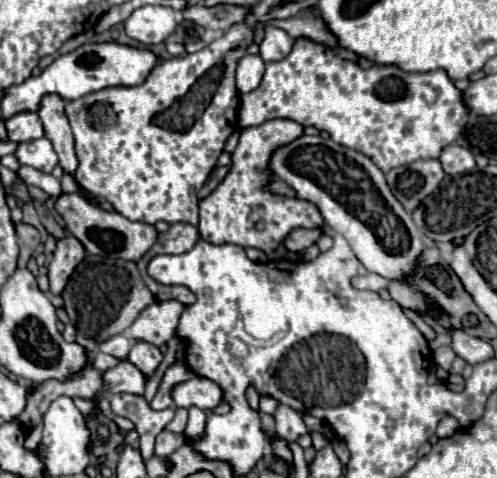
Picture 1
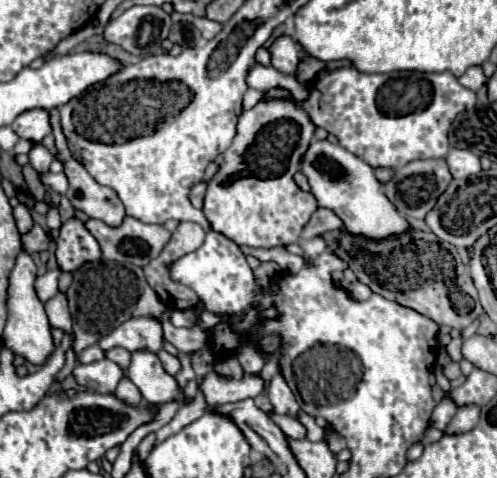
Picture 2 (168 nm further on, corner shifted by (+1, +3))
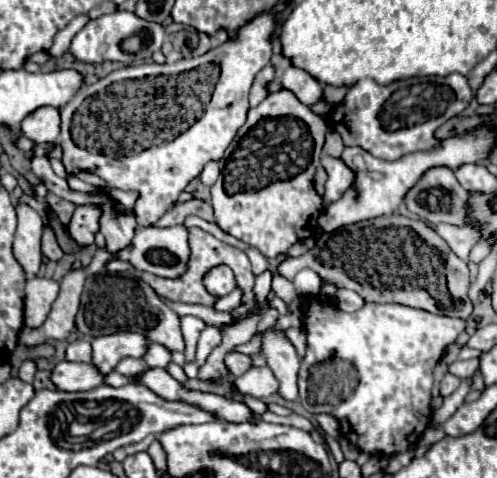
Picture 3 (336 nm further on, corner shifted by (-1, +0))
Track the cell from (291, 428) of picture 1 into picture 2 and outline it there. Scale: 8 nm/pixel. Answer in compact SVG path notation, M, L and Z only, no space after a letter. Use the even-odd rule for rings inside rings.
M276 373L270 379L270 387L268 387L268 397L274 405L274 411L280 415L292 415L296 417L300 411L300 405L294 397L294 393L290 391L290 387L286 385L286 379L282 377L282 373Z

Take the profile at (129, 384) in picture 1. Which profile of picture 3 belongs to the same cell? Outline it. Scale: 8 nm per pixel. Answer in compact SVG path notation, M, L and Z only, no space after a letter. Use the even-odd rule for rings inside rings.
M58 362L52 372L52 382L58 390L82 392L104 384L104 374L94 364L80 362Z

